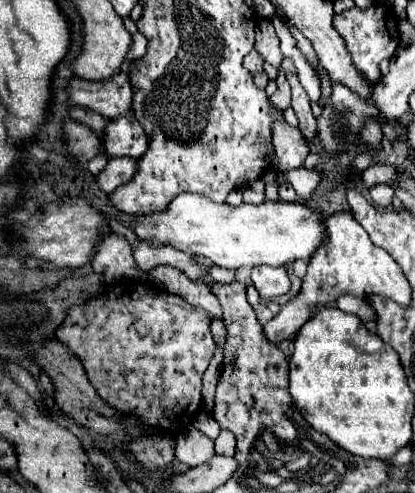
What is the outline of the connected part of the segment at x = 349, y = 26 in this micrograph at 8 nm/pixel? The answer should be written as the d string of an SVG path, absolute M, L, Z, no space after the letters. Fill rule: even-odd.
M372 5L370 9L346 9L342 13L334 15L334 27L340 33L340 37L346 43L346 49L352 57L352 65L370 81L378 83L382 73L380 73L380 61L390 59L398 47L398 23L386 5Z

